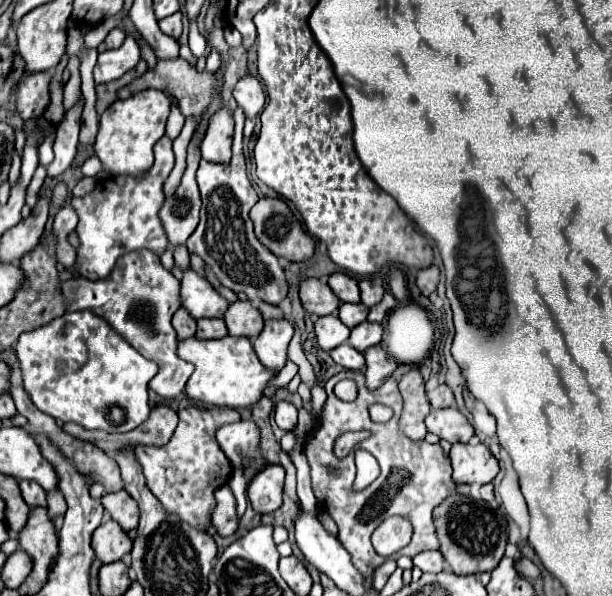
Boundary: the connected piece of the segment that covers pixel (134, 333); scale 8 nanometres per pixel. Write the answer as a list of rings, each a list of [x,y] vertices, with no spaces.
[[[151,250],[123,254],[111,272],[111,278],[97,282],[73,278],[63,282],[67,310],[93,310],[97,316],[105,318],[111,328],[115,328],[141,356],[157,362],[159,372],[149,382],[149,388],[167,400],[183,394],[185,382],[193,372],[193,366],[177,356],[177,334],[171,326],[171,316],[181,306],[179,290],[181,282],[161,266],[159,256]]]

